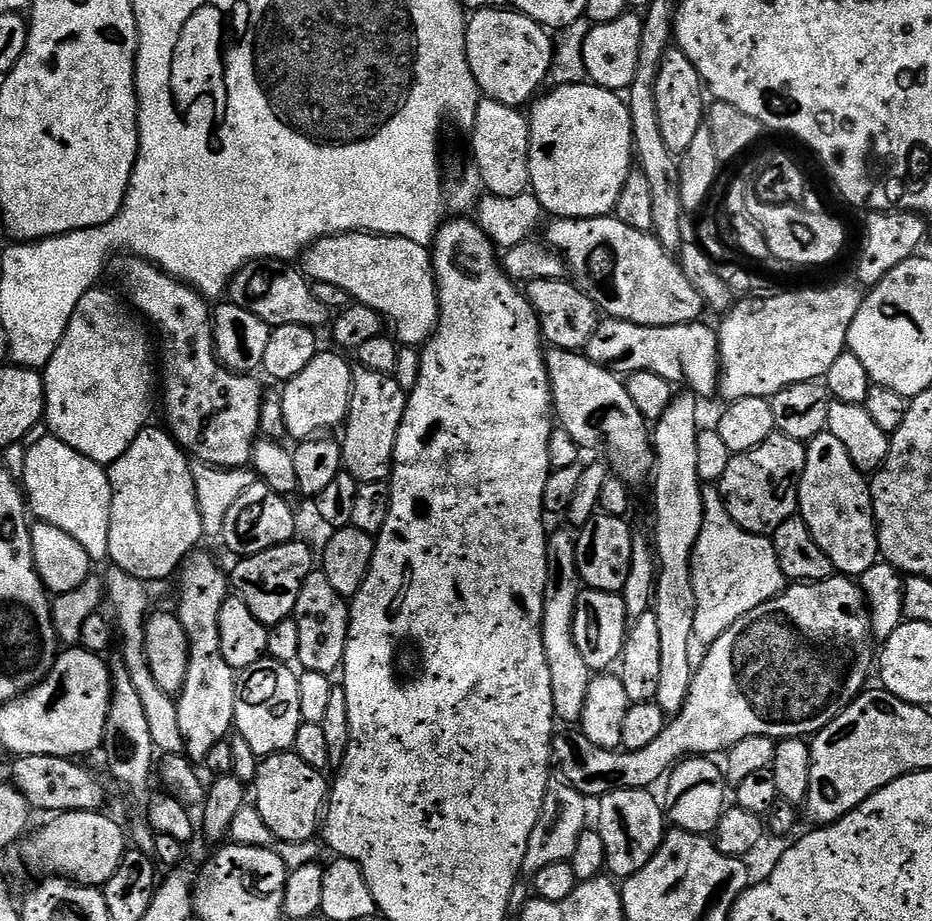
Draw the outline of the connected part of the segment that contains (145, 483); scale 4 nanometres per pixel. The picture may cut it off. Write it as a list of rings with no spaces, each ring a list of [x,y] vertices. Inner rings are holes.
[[[153,426],[144,427],[138,434],[138,438],[134,438],[134,442],[130,446],[130,450],[126,450],[126,454],[122,454],[122,458],[118,458],[108,468],[108,477],[110,478],[110,490],[112,491],[112,501],[110,502],[110,550],[108,551],[108,560],[115,567],[120,568],[126,574],[130,574],[134,578],[145,582],[153,582],[152,580],[164,580],[167,576],[175,577],[178,569],[183,565],[184,561],[197,551],[199,540],[204,536],[202,526],[202,514],[199,513],[198,502],[196,501],[194,478],[192,477],[192,464],[183,448],[172,439],[172,433],[163,427],[152,428]]]

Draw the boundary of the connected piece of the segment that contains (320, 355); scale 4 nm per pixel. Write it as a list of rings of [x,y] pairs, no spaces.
[[[317,351],[315,358],[292,380],[282,388],[282,414],[285,418],[285,430],[293,441],[310,440],[327,433],[327,428],[339,429],[348,419],[350,394],[352,393],[353,365],[343,360],[341,353]]]

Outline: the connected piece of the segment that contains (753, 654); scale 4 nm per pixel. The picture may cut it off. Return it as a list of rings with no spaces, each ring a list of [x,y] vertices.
[[[833,574],[827,580],[813,580],[811,582],[792,582],[785,587],[771,600],[762,606],[758,606],[758,610],[750,610],[750,614],[742,614],[742,618],[738,618],[738,622],[734,622],[734,626],[730,626],[730,630],[726,630],[726,634],[719,636],[713,644],[707,645],[704,661],[699,662],[698,667],[692,673],[692,681],[690,682],[689,692],[686,694],[685,704],[679,713],[673,715],[671,719],[665,723],[662,734],[658,734],[658,738],[654,738],[654,742],[650,742],[650,746],[645,746],[642,750],[634,750],[633,752],[620,751],[614,748],[603,748],[602,746],[594,746],[594,742],[590,742],[590,738],[586,738],[584,733],[579,730],[572,730],[569,736],[557,735],[552,741],[552,755],[554,757],[555,767],[560,767],[562,780],[565,784],[570,785],[574,790],[578,791],[587,798],[599,798],[610,794],[614,790],[634,790],[635,788],[651,789],[652,784],[656,784],[665,779],[676,767],[677,763],[685,758],[712,758],[720,752],[727,753],[728,749],[734,747],[738,742],[742,742],[742,738],[754,738],[755,736],[769,736],[777,742],[781,740],[790,740],[793,738],[811,738],[817,732],[830,722],[834,722],[834,718],[838,718],[838,714],[842,714],[844,709],[848,707],[852,701],[860,697],[861,692],[865,691],[868,680],[868,671],[874,668],[874,648],[872,652],[872,644],[868,641],[870,637],[870,609],[868,601],[864,599],[864,591],[861,590],[859,583],[855,579],[849,578],[843,574]]]

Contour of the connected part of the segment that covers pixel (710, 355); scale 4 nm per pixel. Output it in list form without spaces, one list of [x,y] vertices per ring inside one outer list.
[[[604,318],[596,325],[588,344],[582,349],[583,355],[603,368],[609,368],[617,374],[631,374],[634,372],[649,372],[666,378],[669,384],[679,386],[685,384],[685,389],[691,390],[697,397],[703,398],[718,388],[720,374],[720,341],[715,327],[707,328],[704,322],[690,324],[675,324],[674,326],[642,326],[625,320]]]

